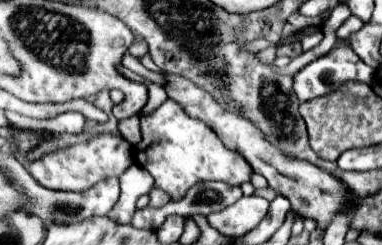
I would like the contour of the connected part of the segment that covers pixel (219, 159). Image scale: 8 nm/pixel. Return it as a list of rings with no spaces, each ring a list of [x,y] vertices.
[[[173,100],[141,118],[141,134],[143,140],[135,146],[135,162],[153,176],[153,188],[167,192],[171,200],[181,200],[191,186],[207,180],[220,180],[231,186],[251,180],[251,166],[237,152],[227,150],[201,120],[189,118]]]

